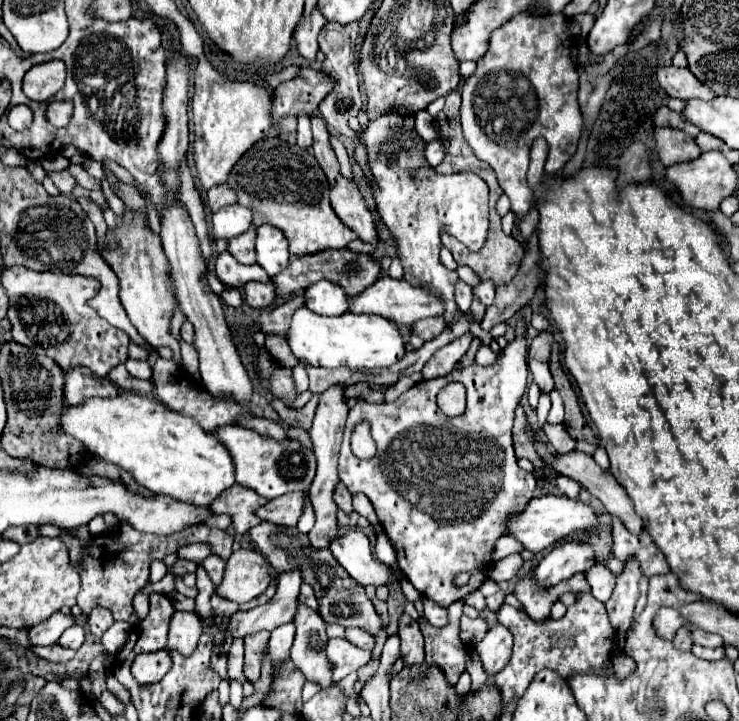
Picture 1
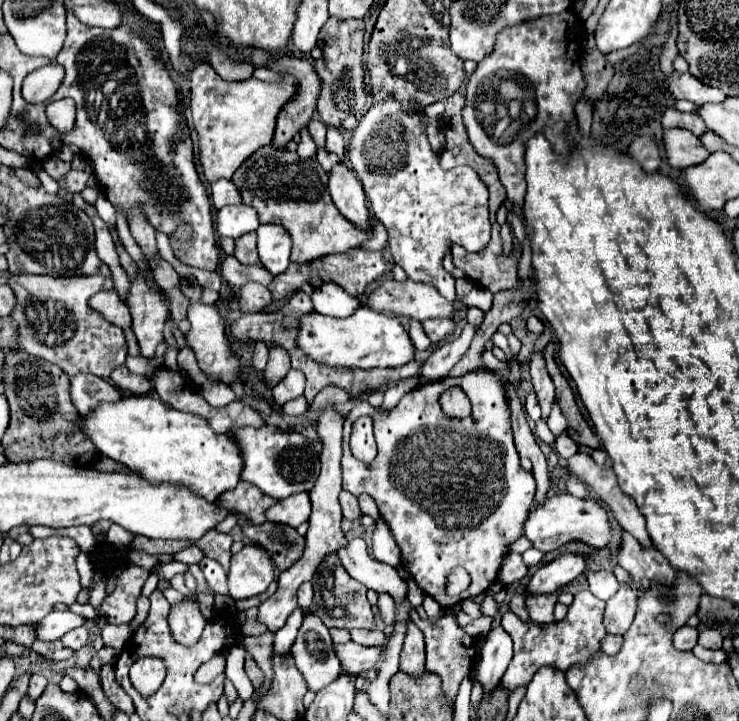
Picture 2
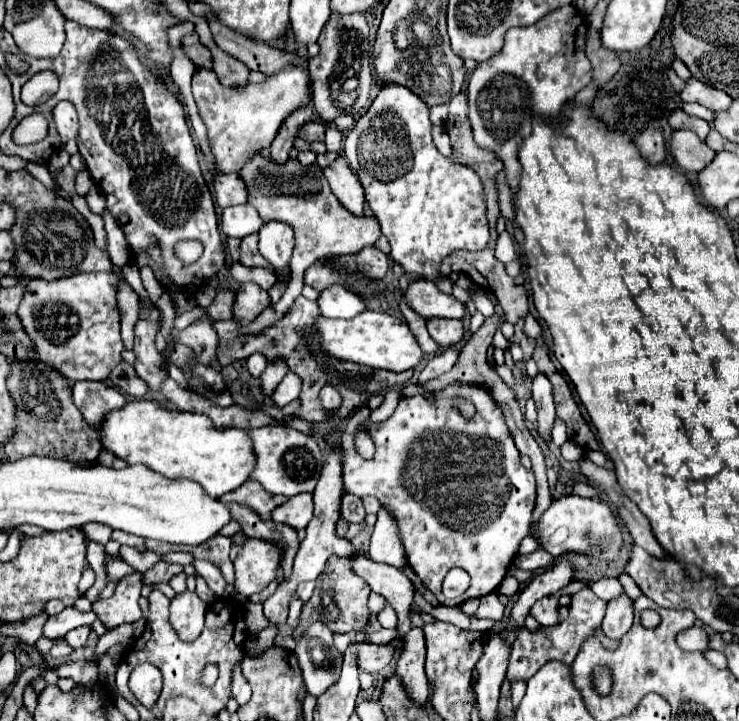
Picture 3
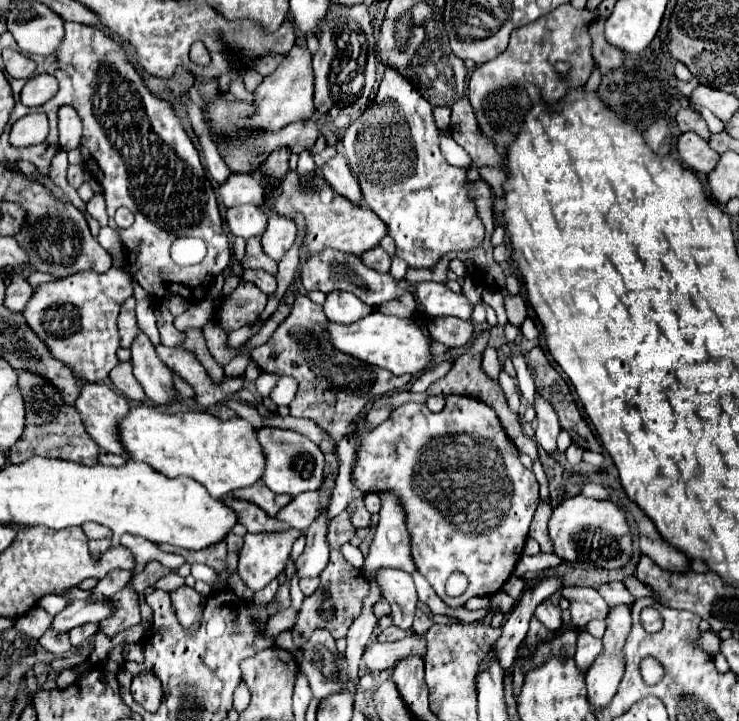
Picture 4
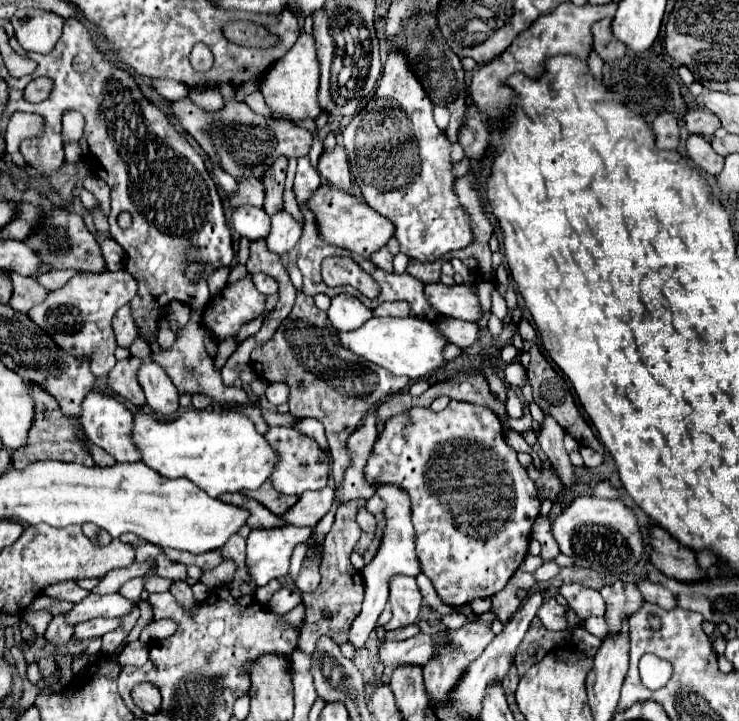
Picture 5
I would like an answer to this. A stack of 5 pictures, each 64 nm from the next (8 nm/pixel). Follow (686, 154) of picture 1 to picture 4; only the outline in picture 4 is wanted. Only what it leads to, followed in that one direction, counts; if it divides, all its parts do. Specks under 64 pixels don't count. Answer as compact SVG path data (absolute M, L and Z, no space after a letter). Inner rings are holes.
M684 132L678 140L678 152L682 162L696 170L696 172L712 172L720 160L720 154L714 152L706 140L702 140L698 134L694 132Z

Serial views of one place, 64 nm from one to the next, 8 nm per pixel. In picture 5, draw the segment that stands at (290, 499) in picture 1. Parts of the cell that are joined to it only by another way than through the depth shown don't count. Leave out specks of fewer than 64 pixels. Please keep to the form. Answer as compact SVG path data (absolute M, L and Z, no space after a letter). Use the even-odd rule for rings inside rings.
M326 486L316 492L304 492L300 500L282 518L294 526L316 526L334 502L334 488Z

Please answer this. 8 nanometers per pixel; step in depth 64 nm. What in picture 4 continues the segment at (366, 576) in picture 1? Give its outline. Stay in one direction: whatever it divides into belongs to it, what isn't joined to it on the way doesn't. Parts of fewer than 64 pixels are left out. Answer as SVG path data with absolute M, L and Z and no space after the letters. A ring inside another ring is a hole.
M384 568L376 574L382 596L392 606L392 624L398 628L412 628L418 594L414 588L414 580L408 572Z

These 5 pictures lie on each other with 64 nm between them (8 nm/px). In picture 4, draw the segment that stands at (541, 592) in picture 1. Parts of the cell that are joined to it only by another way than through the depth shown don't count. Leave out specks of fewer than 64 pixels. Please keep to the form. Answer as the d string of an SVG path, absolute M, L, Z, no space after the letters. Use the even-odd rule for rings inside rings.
M554 594L550 596L548 600L544 600L538 608L536 608L536 618L552 632L560 630L562 628L562 610L558 606L558 600L560 600L560 594Z

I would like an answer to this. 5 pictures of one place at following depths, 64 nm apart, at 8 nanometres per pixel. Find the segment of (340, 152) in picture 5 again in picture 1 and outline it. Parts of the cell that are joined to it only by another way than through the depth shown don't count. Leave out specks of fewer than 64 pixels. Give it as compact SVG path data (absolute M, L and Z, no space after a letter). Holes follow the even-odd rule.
M338 174L338 180L330 188L330 202L338 218L346 226L354 228L360 240L370 244L376 242L376 226L372 214L366 208L362 192L354 180L348 180L346 176Z

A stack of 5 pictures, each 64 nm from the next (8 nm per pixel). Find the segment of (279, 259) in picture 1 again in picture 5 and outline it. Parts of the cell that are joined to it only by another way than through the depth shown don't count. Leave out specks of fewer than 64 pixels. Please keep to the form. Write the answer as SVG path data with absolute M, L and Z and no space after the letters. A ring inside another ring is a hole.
M280 210L272 216L272 230L266 238L266 244L274 254L284 254L296 246L300 234L302 222L292 218L286 210Z

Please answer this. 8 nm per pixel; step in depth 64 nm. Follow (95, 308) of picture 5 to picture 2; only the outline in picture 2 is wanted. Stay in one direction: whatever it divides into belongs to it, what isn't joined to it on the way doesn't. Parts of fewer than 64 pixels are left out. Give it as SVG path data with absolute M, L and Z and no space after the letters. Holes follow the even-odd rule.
M18 274L10 276L10 288L16 294L12 318L18 322L18 344L22 350L58 364L68 376L84 372L106 380L114 368L124 364L128 354L124 332L88 304L96 292L110 290L112 280L98 274L58 278Z

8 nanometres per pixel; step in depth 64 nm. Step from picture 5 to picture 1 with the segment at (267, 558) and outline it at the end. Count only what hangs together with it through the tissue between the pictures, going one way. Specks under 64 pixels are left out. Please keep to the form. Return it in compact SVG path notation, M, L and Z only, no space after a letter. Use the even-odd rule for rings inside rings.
M240 548L232 552L230 560L226 562L224 580L216 588L216 594L242 604L260 596L268 588L268 584L270 570L266 558L256 550Z

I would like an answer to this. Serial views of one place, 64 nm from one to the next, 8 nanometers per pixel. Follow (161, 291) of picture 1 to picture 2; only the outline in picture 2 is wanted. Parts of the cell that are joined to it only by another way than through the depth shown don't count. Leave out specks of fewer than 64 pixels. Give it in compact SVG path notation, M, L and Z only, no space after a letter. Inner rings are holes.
M138 274L138 278L132 282L126 304L132 314L132 330L140 344L140 356L152 360L156 346L164 342L162 328L168 314L166 304L146 286L142 274Z

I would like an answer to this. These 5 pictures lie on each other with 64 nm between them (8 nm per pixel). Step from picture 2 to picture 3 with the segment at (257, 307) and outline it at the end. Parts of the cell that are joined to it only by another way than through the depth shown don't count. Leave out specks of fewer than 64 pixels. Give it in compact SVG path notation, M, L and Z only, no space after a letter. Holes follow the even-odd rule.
M240 284L234 306L232 306L232 318L238 324L248 324L252 322L264 308L270 306L268 292L258 288L258 284Z

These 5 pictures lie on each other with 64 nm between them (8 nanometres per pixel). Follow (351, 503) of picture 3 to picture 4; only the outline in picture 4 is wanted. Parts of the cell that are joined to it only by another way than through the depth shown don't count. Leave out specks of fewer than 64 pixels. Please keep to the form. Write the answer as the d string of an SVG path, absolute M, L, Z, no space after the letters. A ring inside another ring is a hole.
M354 500L350 506L348 506L348 512L350 512L350 518L352 518L352 524L356 528L370 528L372 522L370 522L370 512L366 510L364 502L362 500Z

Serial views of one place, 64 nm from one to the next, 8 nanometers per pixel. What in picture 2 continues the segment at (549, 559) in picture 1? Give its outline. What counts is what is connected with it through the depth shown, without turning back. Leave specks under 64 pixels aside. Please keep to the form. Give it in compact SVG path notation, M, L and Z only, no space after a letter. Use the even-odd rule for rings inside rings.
M560 556L550 564L544 564L536 570L536 574L530 578L524 596L534 596L534 594L550 594L556 592L558 588L570 584L584 572L584 558L582 556Z

